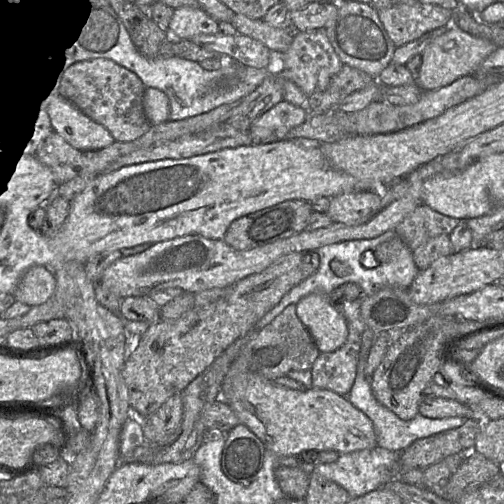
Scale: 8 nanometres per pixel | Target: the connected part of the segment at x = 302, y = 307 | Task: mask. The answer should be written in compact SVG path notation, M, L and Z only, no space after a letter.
M313 293L298 302L297 314L308 328L320 352L333 352L342 347L348 337L348 322L333 305L329 295Z

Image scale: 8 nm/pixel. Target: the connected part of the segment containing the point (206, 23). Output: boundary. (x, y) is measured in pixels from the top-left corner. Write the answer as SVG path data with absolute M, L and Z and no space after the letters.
M201 7L174 10L167 30L168 39L191 40L200 35L216 35L219 22Z

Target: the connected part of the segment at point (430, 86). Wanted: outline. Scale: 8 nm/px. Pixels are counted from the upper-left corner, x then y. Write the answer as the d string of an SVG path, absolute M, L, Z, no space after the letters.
M458 27L449 29L434 39L421 53L422 64L415 79L422 91L431 92L447 86L457 79L474 74L479 65L496 50L497 46L490 41L472 36Z

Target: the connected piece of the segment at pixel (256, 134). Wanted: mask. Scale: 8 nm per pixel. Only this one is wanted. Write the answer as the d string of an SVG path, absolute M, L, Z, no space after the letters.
M282 100L253 123L250 129L254 139L252 145L287 139L288 132L302 124L307 116L305 108Z

